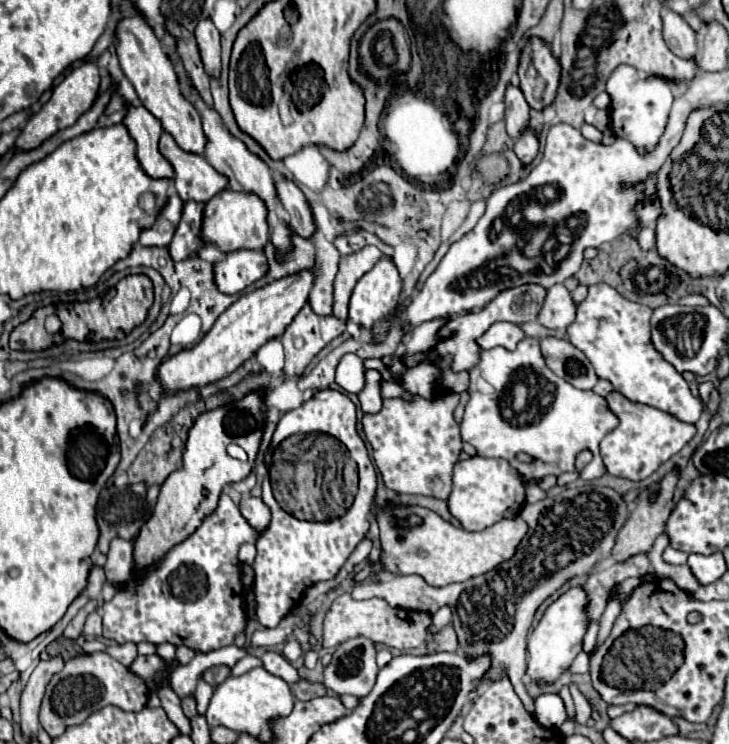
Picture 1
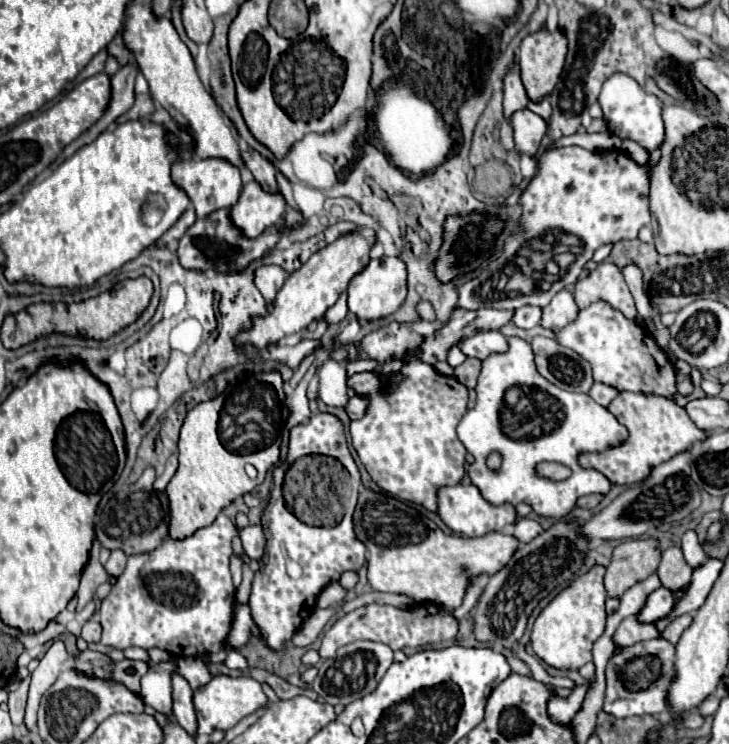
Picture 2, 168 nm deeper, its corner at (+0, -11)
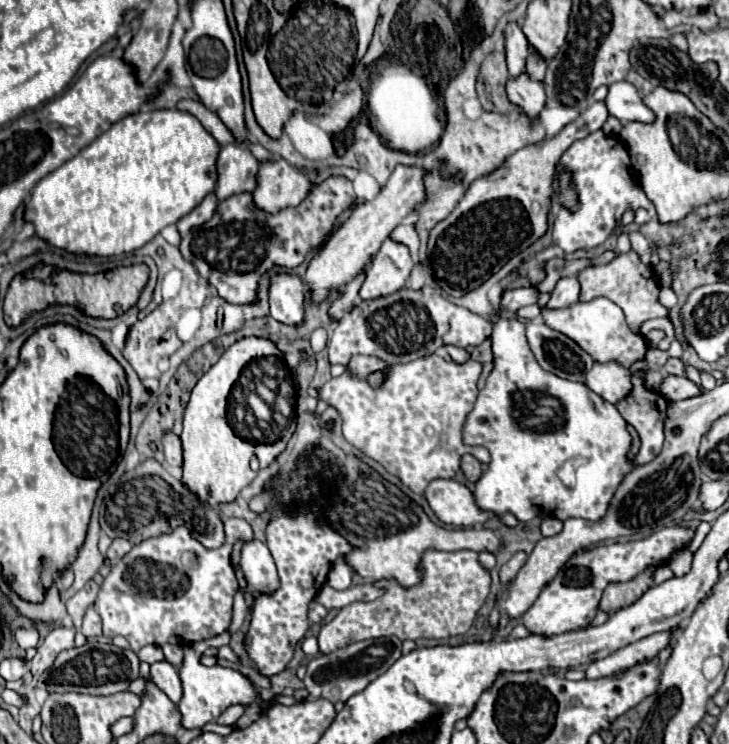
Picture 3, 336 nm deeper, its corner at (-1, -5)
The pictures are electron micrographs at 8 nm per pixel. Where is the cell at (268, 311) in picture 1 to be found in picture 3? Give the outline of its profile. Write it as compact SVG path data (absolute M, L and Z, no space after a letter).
M398 165L392 171L388 183L380 189L380 193L372 201L366 201L364 205L358 205L354 209L352 217L338 229L338 233L326 243L326 247L316 253L304 275L304 281L308 281L312 287L314 303L326 299L330 291L336 291L340 285L358 275L364 265L378 253L380 245L390 237L394 227L398 227L400 221L426 199L424 177L426 171L422 167Z

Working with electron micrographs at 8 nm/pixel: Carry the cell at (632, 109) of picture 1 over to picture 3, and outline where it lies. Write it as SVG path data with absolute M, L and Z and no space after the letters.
M618 81L610 85L606 107L608 113L614 115L622 125L626 125L628 121L642 121L642 123L654 121L654 113L642 103L638 89L628 81Z

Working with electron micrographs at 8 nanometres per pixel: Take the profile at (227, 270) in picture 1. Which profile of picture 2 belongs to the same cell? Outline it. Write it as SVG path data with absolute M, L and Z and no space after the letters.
M261 265L255 269L255 287L261 291L261 295L265 297L267 305L271 307L277 291L283 287L285 283L285 271L277 265Z

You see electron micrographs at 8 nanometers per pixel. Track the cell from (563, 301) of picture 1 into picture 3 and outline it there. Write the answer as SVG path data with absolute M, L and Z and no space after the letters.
M564 277L556 283L552 297L548 301L550 309L560 309L560 307L568 307L572 303L576 303L580 297L580 283L576 277Z

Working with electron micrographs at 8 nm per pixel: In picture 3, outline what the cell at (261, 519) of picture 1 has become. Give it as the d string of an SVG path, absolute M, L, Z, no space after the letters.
M254 539L252 543L244 543L240 569L246 579L246 587L242 589L242 595L250 605L256 601L256 597L270 595L280 585L274 559L268 547L258 539Z

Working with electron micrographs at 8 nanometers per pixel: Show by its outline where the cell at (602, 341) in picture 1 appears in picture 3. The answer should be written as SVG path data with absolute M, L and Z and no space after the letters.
M598 297L594 301L588 301L588 303L574 303L570 307L564 307L564 309L542 309L542 319L548 327L568 335L572 341L576 341L592 359L596 361L620 361L622 365L630 367L634 361L642 359L644 353L646 353L646 341L642 339L642 335L634 335L628 325L626 325L626 319L624 319L624 313L622 309L612 303L610 299L604 299L604 297Z

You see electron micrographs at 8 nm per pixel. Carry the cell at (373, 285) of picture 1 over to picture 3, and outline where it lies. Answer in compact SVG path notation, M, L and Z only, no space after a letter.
M386 239L372 261L372 267L366 273L366 281L360 289L360 297L376 299L398 291L400 287L404 287L412 267L414 261L410 257L408 247L392 239Z

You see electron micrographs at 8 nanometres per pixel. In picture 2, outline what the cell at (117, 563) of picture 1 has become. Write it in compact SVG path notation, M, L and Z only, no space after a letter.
M119 549L111 551L111 557L109 561L105 563L105 571L111 575L111 577L119 577L123 571L125 571L125 563L127 563L127 555Z

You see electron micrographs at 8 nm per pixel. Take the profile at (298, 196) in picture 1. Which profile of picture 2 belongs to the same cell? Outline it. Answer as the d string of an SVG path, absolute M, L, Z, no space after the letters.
M243 151L243 161L245 161L247 169L253 173L253 177L257 179L257 183L261 183L261 187L265 187L265 191L279 193L279 185L275 179L275 167L265 157L261 157L257 151L251 151L251 153Z

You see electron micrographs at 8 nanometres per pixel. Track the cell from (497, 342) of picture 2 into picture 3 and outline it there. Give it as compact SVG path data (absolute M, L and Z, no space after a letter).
M424 285L420 291L400 289L374 301L360 301L344 319L336 325L328 341L328 359L332 365L348 367L352 355L374 355L388 365L410 363L420 357L432 355L438 347L476 347L492 333L492 323L466 307L454 305L446 295L438 295L434 287Z

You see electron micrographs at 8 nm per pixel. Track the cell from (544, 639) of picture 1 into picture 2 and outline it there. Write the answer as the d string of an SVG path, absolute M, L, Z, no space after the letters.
M595 565L589 573L581 575L575 583L565 587L535 619L531 631L531 647L539 659L555 669L581 669L591 661L591 647L605 631L605 567Z

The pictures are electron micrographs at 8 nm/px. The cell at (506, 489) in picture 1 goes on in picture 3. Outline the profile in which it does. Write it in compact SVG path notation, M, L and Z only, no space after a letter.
M434 479L424 491L424 497L434 511L434 515L446 523L456 527L482 525L492 519L492 513L486 513L476 507L474 495L470 489L454 479Z

